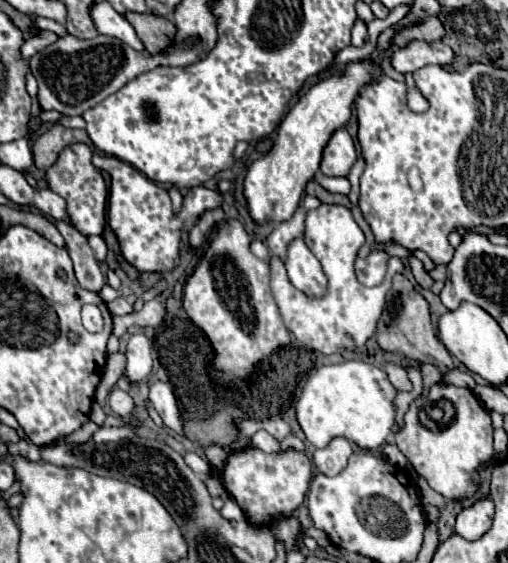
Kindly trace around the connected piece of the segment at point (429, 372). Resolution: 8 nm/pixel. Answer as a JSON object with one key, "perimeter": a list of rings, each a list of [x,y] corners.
{"perimeter":[[[423,364],[423,366],[421,366],[421,374],[423,374],[423,388],[425,388],[425,390],[429,390],[429,386],[431,386],[433,382],[441,382],[441,380],[443,380],[441,372],[439,372],[433,364]]]}

